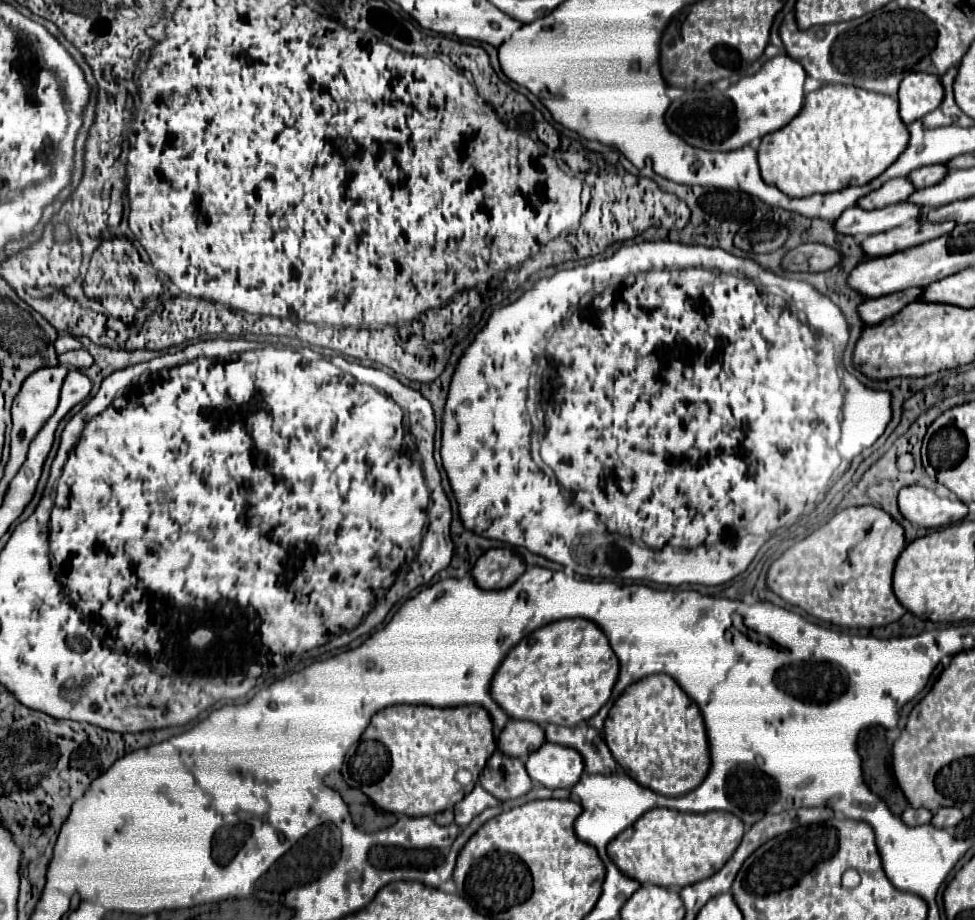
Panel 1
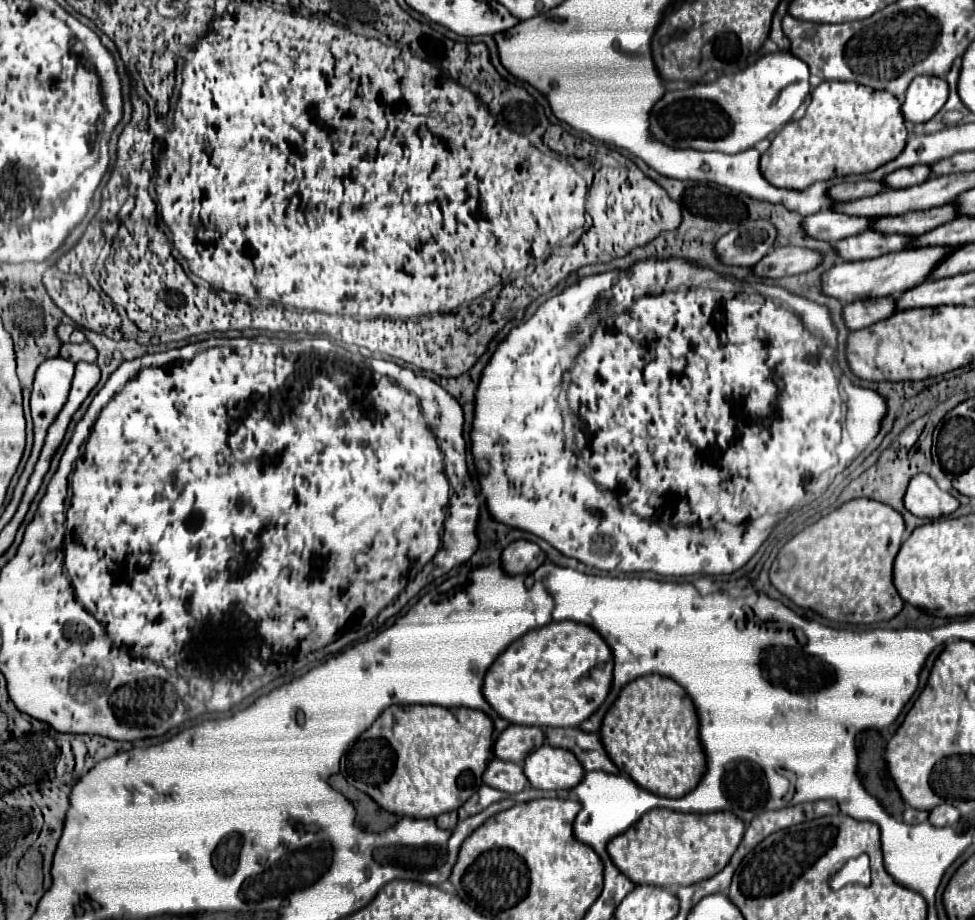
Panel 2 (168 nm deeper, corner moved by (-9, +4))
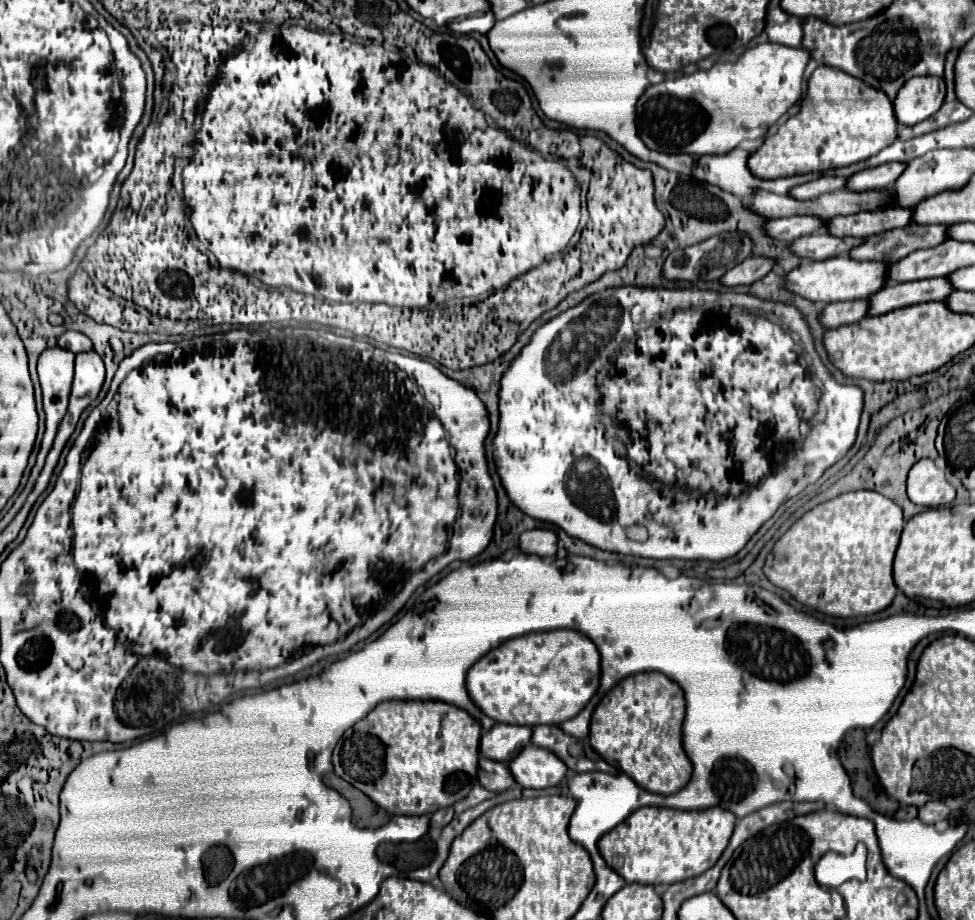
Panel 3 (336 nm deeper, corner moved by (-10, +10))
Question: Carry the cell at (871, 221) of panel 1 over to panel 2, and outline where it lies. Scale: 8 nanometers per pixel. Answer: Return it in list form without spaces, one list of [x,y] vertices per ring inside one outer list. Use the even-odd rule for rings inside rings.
[[[822,210],[810,218],[806,218],[806,232],[814,238],[838,242],[850,238],[854,234],[862,234],[872,226],[876,218],[866,216],[848,216],[836,210]]]

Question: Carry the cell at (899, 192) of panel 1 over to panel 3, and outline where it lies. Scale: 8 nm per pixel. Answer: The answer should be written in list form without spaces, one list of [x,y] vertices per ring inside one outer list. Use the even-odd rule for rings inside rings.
[[[823,176],[811,182],[805,182],[801,186],[795,186],[789,196],[797,198],[797,200],[805,200],[805,198],[817,198],[825,192],[833,192],[833,190],[841,190],[845,188],[845,178],[837,178],[837,176]]]

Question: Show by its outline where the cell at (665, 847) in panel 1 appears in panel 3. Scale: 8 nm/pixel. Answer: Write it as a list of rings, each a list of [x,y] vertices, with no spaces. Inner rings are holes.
[[[643,806],[625,822],[601,836],[599,854],[625,882],[639,884],[673,884],[703,874],[727,848],[727,840],[735,828],[735,816],[719,806],[707,810],[671,810],[659,806]]]

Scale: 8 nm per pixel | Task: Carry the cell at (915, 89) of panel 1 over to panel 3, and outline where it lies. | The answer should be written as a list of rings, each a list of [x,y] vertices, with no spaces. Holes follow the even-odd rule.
[[[915,76],[899,90],[893,106],[895,118],[903,126],[915,126],[933,116],[945,98],[945,82],[937,76]]]

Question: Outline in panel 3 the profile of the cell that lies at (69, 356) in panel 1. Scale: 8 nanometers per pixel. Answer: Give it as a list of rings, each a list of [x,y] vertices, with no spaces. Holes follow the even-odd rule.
[[[73,330],[63,332],[63,334],[59,336],[57,344],[59,344],[61,348],[65,348],[65,350],[75,352],[75,354],[79,354],[79,352],[87,352],[87,350],[93,348],[93,346],[91,346],[91,340],[89,340],[85,334],[81,334],[81,332],[73,332]]]

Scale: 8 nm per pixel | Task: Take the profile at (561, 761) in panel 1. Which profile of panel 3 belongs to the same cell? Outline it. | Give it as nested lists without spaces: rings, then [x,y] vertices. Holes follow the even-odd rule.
[[[531,746],[523,748],[523,752],[509,762],[509,770],[521,788],[557,786],[567,774],[567,768],[563,768],[563,764],[559,764],[551,752]]]

